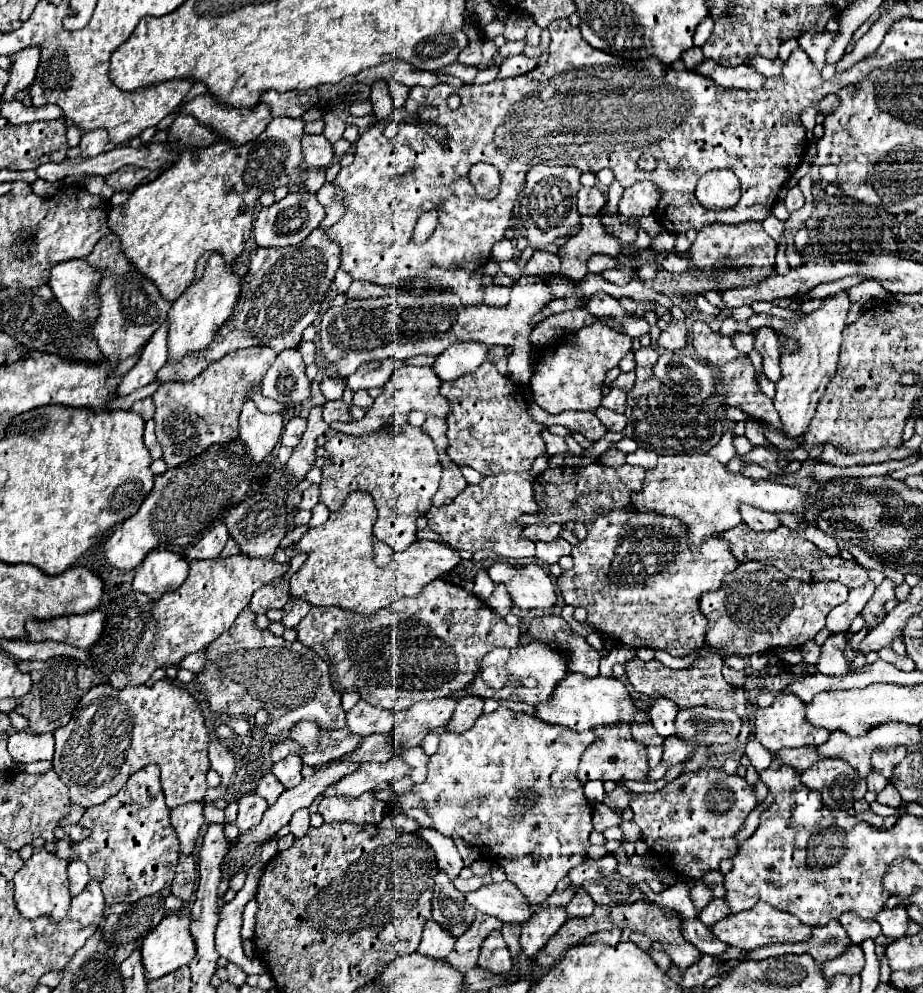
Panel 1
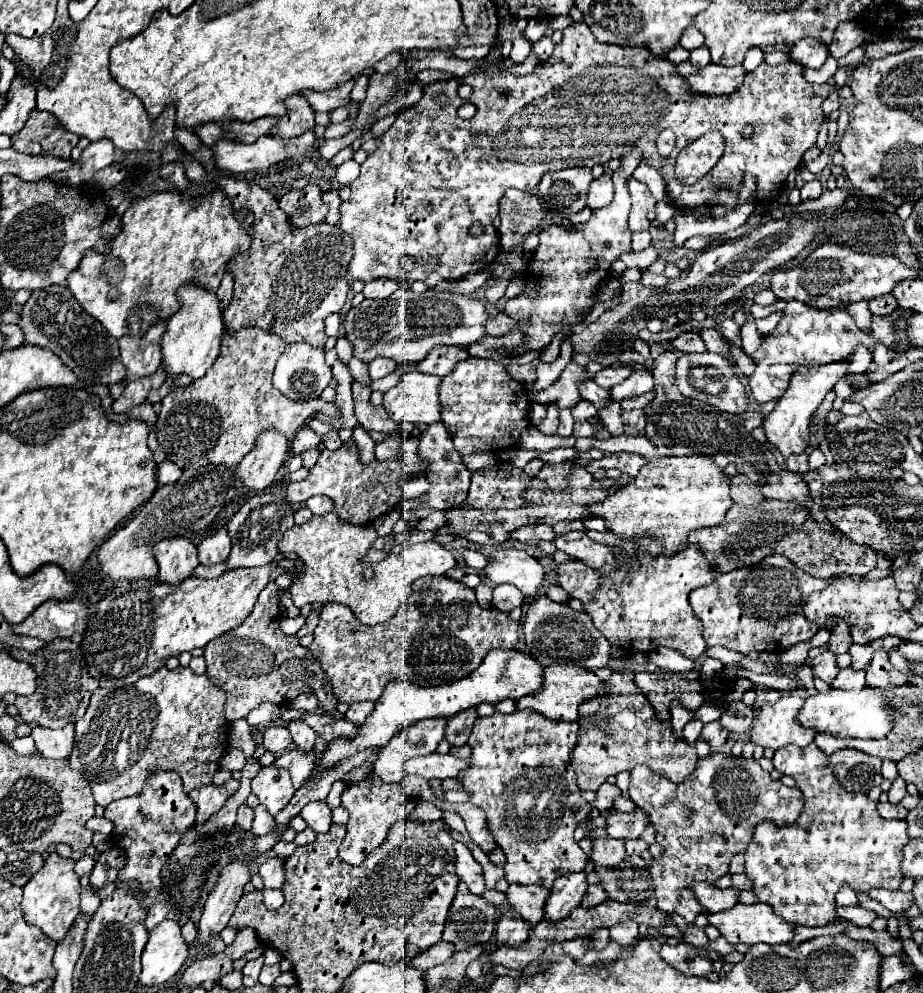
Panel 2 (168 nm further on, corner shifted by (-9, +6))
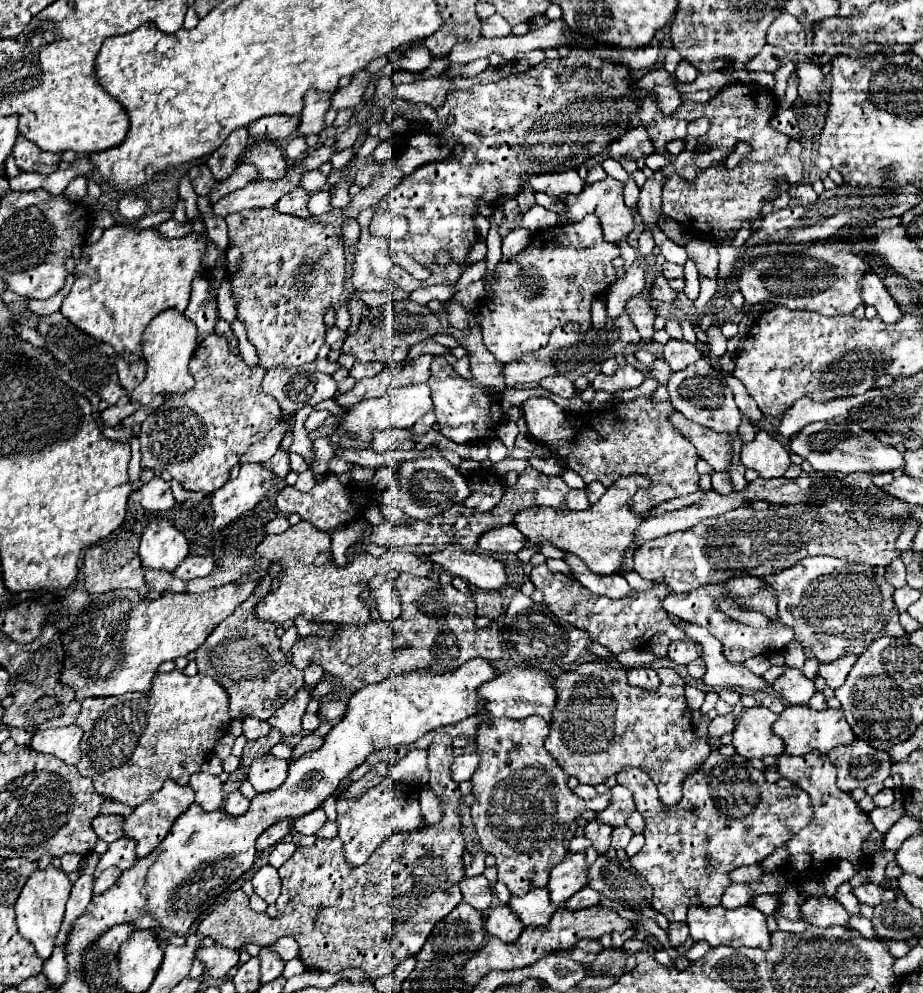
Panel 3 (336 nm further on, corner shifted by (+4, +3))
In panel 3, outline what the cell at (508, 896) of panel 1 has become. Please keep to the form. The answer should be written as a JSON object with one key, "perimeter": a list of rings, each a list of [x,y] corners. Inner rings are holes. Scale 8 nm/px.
{"perimeter":[[[546,888],[532,890],[528,892],[528,896],[522,896],[522,898],[514,896],[510,900],[510,906],[520,916],[524,926],[544,926],[558,910],[558,906],[552,904],[552,900],[548,900]]]}

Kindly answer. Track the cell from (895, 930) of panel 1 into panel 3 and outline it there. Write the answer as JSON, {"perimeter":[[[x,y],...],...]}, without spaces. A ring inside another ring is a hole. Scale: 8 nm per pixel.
{"perimeter":[[[872,882],[856,886],[852,892],[862,904],[868,904],[868,906],[876,906],[876,904],[884,904],[884,902],[891,902],[896,899],[896,894],[893,891],[882,888],[882,886],[876,886]]]}

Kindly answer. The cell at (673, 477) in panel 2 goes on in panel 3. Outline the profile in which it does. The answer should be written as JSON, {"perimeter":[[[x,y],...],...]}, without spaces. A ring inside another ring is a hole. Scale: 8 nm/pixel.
{"perimeter":[[[628,476],[616,480],[604,496],[582,512],[562,510],[562,508],[524,508],[514,514],[512,524],[526,536],[526,544],[542,546],[552,544],[564,552],[578,556],[592,572],[596,574],[614,574],[624,562],[626,548],[634,542],[634,532],[640,522],[646,518],[644,514],[634,514],[628,510],[628,498],[636,494],[636,490],[648,488],[646,476]]]}

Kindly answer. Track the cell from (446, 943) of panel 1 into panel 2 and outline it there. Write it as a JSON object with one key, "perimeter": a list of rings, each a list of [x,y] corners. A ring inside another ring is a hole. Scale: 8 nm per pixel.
{"perimeter":[[[439,941],[437,945],[431,945],[425,953],[417,955],[413,959],[413,965],[417,969],[425,971],[425,969],[431,969],[431,967],[435,967],[439,963],[445,963],[449,957],[453,957],[453,953],[455,953],[455,945],[449,945],[447,941]]]}

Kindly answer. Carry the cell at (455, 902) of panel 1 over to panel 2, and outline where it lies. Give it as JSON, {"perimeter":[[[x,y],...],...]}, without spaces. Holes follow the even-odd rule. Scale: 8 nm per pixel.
{"perimeter":[[[459,881],[455,899],[449,907],[443,941],[455,945],[455,949],[465,949],[475,943],[489,943],[495,927],[495,907],[473,895],[469,887]]]}

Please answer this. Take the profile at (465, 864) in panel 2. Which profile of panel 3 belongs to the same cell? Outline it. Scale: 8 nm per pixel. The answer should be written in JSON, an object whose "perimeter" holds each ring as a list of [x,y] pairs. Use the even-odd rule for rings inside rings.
{"perimeter":[[[484,876],[462,878],[460,888],[462,888],[464,902],[468,902],[478,912],[484,912],[492,906],[492,888],[490,888],[490,882]]]}

